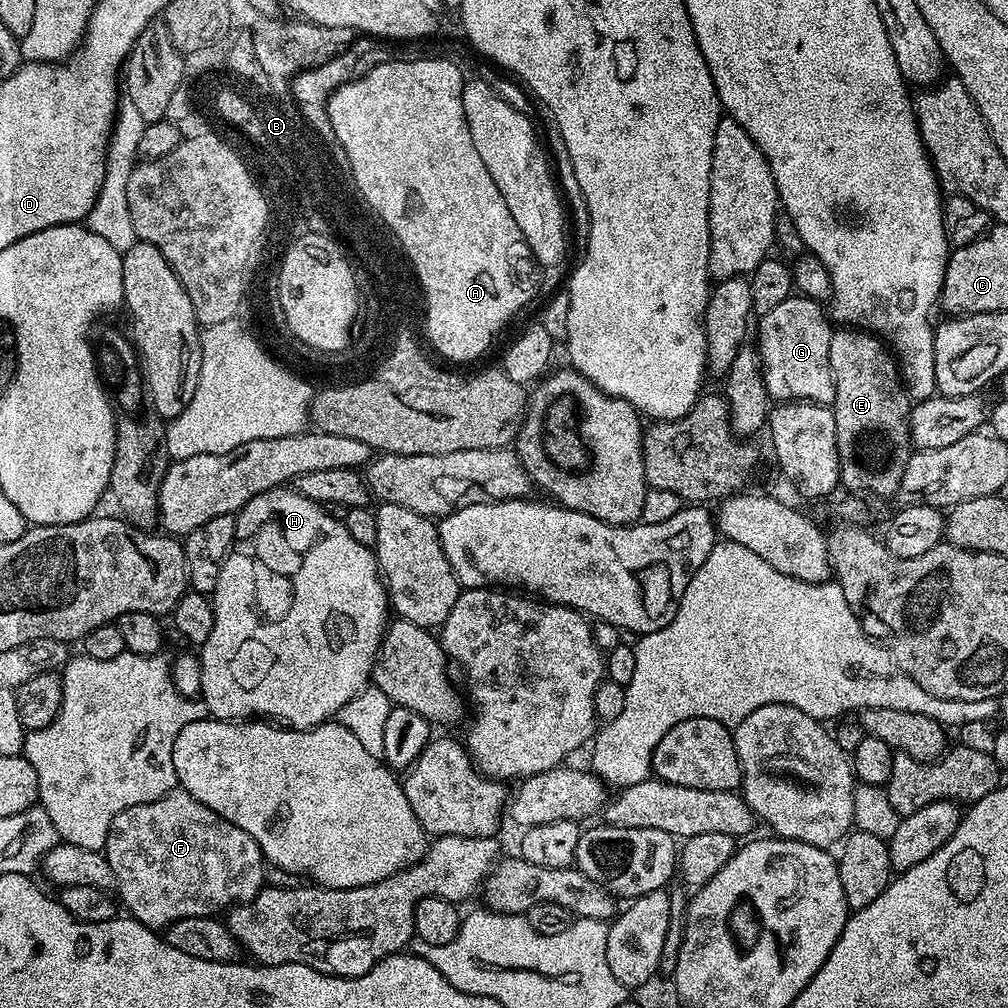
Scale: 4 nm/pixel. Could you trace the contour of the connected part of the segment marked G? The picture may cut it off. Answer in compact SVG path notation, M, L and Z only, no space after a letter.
M793 294L770 314L759 317L760 333L754 344L760 354L766 390L773 401L831 405L834 378L830 370L830 338L834 328L825 309L823 312L820 308L821 301Z

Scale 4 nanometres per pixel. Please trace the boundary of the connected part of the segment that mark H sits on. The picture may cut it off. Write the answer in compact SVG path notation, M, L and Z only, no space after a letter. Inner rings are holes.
M281 486L278 488L272 488L269 492L263 492L258 494L254 498L250 498L250 502L246 502L246 506L241 508L236 516L236 538L230 549L225 555L223 564L220 565L220 573L218 574L218 582L216 583L215 590L210 594L212 601L212 613L214 614L214 626L210 630L210 638L206 638L204 644L199 645L198 659L200 661L200 682L198 685L199 699L204 702L208 707L208 715L214 720L230 720L233 722L243 722L253 718L267 718L272 722L279 722L283 727L289 730L295 730L297 732L305 732L308 728L316 728L320 724L327 724L335 717L338 710L342 710L342 706L346 706L346 702L350 702L350 698L354 698L354 694L358 694L362 689L369 687L372 679L372 667L376 661L376 655L380 649L380 643L384 637L384 629L388 627L390 623L390 605L388 602L388 589L380 575L380 565L376 562L376 553L372 548L362 546L362 542L357 542L350 535L350 530L346 530L344 521L336 519L327 507L323 504L316 504L310 498L306 498L299 490L292 486ZM264 567L264 580L268 585L265 586L264 592L268 596L280 596L284 595L281 600L252 600L252 571L255 568Z

